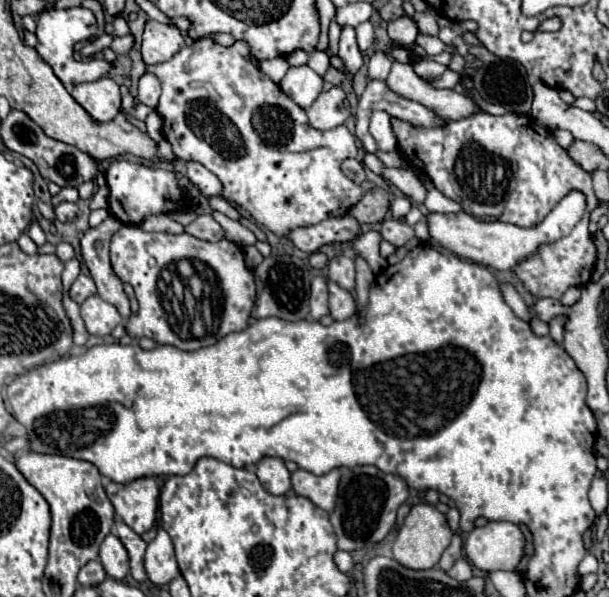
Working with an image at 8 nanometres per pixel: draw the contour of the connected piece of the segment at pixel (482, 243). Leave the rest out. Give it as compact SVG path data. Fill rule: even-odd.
M572 191L544 217L542 223L532 227L516 227L512 223L502 223L502 221L478 221L464 211L448 213L448 215L430 213L424 219L430 227L430 237L438 241L442 247L446 247L448 251L456 253L462 259L468 259L498 271L508 271L508 269L514 269L518 263L526 261L528 257L536 255L542 245L548 245L566 237L572 231L572 227L578 223L578 219L582 217L584 207L586 207L584 195L580 191Z

